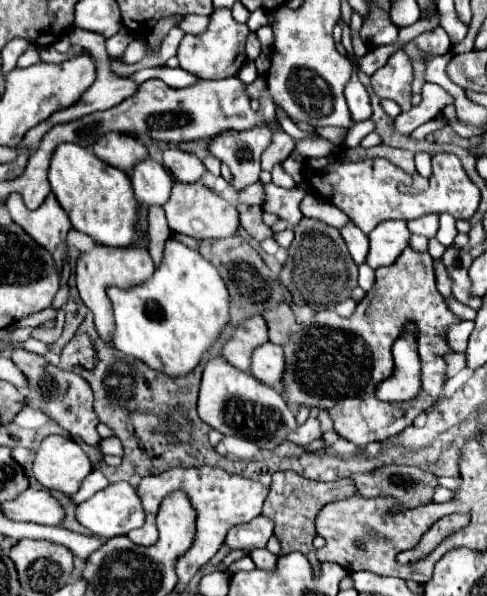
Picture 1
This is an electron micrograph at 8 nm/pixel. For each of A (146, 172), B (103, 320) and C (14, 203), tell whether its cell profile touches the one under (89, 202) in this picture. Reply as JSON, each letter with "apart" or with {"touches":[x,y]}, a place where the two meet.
{"A":{"touches":[132,189]},"B":{"touches":[130,242]},"C":{"touches":[62,209]}}

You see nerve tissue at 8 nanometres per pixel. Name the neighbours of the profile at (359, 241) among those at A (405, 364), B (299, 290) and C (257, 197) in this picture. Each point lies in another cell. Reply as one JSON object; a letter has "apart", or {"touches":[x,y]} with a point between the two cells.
{"A":"apart","B":{"touches":[347,249]},"C":"apart"}

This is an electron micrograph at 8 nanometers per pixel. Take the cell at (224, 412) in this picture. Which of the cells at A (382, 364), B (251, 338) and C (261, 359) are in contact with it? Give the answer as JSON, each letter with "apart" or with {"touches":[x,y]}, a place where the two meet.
{"A":{"touches":[286,402]},"B":{"touches":[235,366]},"C":{"touches":[263,382]}}

